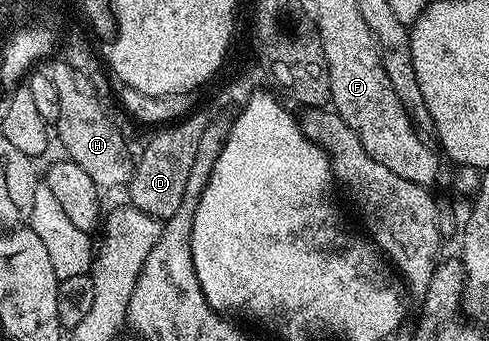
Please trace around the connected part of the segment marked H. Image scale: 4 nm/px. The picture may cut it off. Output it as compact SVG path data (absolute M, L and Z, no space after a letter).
M66 59L52 60L49 72L53 87L57 87L57 103L61 103L61 115L57 122L57 141L63 144L66 156L77 167L82 167L99 185L100 190L126 186L133 172L133 153L127 150L127 141L123 133L114 125L112 114L106 113L89 83Z

